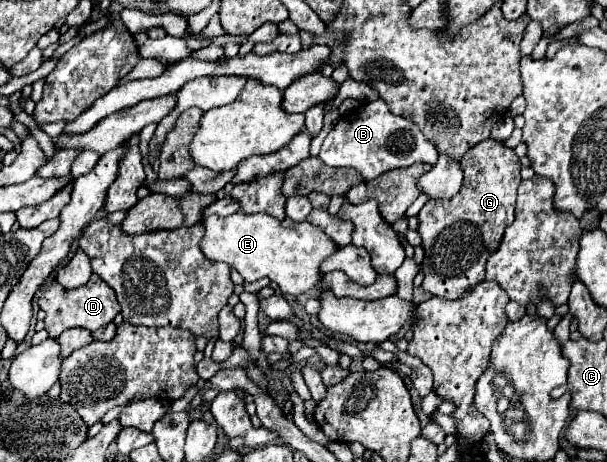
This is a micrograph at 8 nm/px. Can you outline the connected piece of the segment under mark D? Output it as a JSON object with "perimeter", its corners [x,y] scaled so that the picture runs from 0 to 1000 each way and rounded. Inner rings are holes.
{"perimeter":[[[157,591],[143,608],[143,617],[133,617],[127,626],[104,626],[94,608],[87,608],[74,626],[74,634],[64,643],[64,665],[77,677],[74,712],[81,716],[81,725],[87,734],[94,734],[104,716],[110,716],[117,708],[137,708],[147,716],[160,716],[160,712],[173,708],[176,699],[183,699],[189,690],[189,682],[199,673],[189,630]]]}

